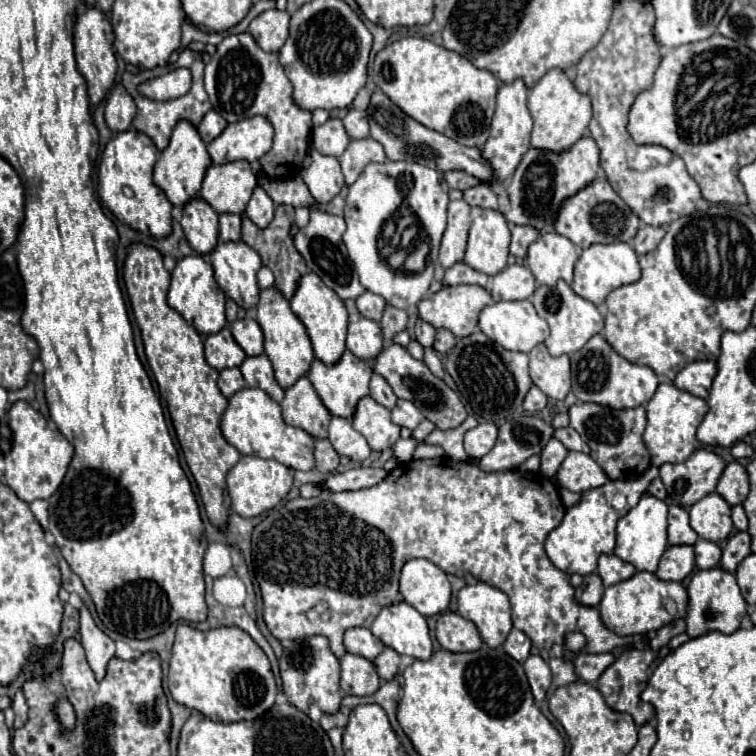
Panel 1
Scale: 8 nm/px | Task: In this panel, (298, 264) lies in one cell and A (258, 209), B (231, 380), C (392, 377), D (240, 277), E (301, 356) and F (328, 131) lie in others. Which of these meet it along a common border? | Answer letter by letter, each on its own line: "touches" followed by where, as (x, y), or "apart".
A: touches (256, 224)
B: apart
C: apart
D: touches (253, 249)
E: touches (280, 292)
F: apart

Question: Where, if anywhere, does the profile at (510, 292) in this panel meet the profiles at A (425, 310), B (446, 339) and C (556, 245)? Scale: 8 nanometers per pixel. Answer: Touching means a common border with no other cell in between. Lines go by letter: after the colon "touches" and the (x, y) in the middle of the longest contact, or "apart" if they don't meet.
A: touches (490, 294)
B: apart
C: touches (531, 272)

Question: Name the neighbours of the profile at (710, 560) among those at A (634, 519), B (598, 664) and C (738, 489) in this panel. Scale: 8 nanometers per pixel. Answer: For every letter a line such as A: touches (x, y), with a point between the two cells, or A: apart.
A: apart
B: apart
C: apart

